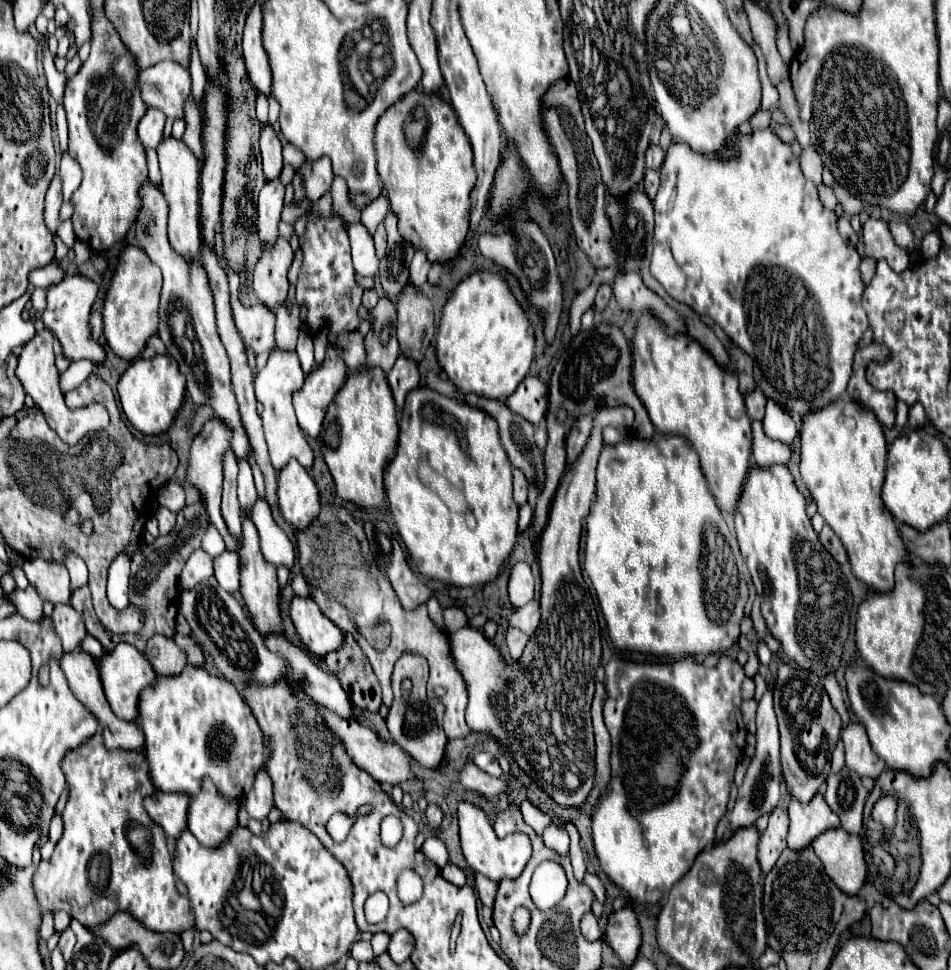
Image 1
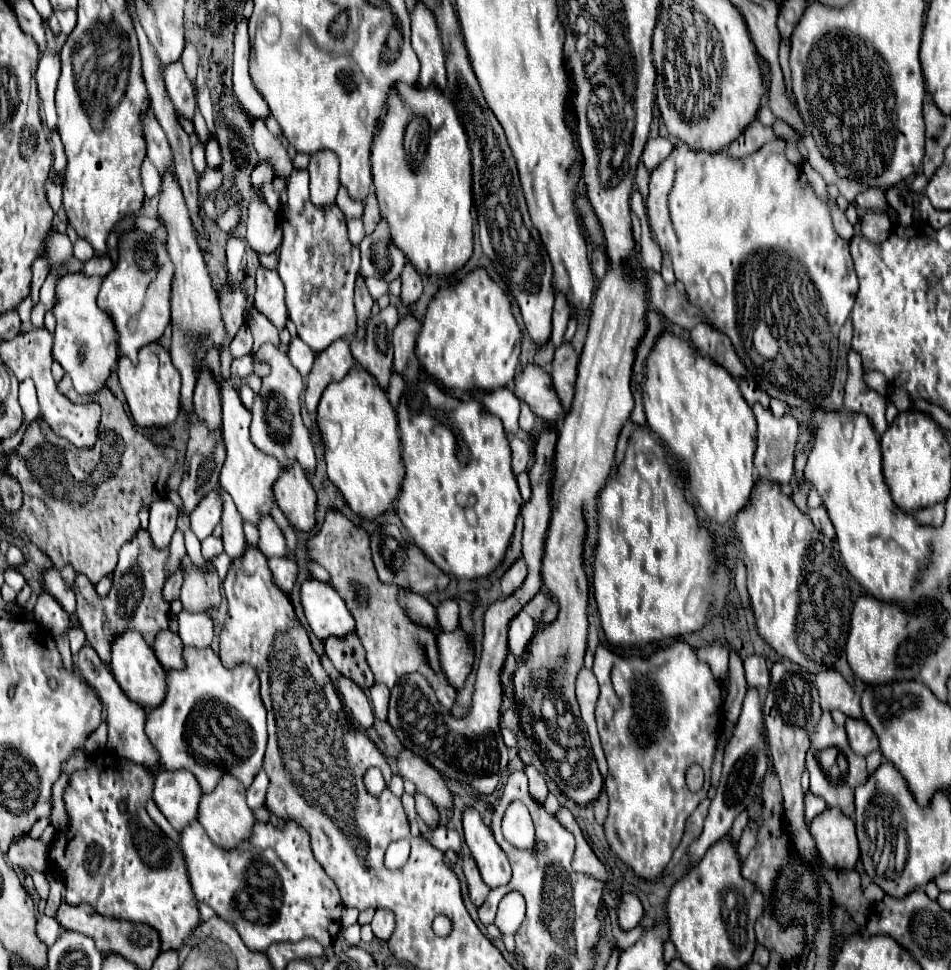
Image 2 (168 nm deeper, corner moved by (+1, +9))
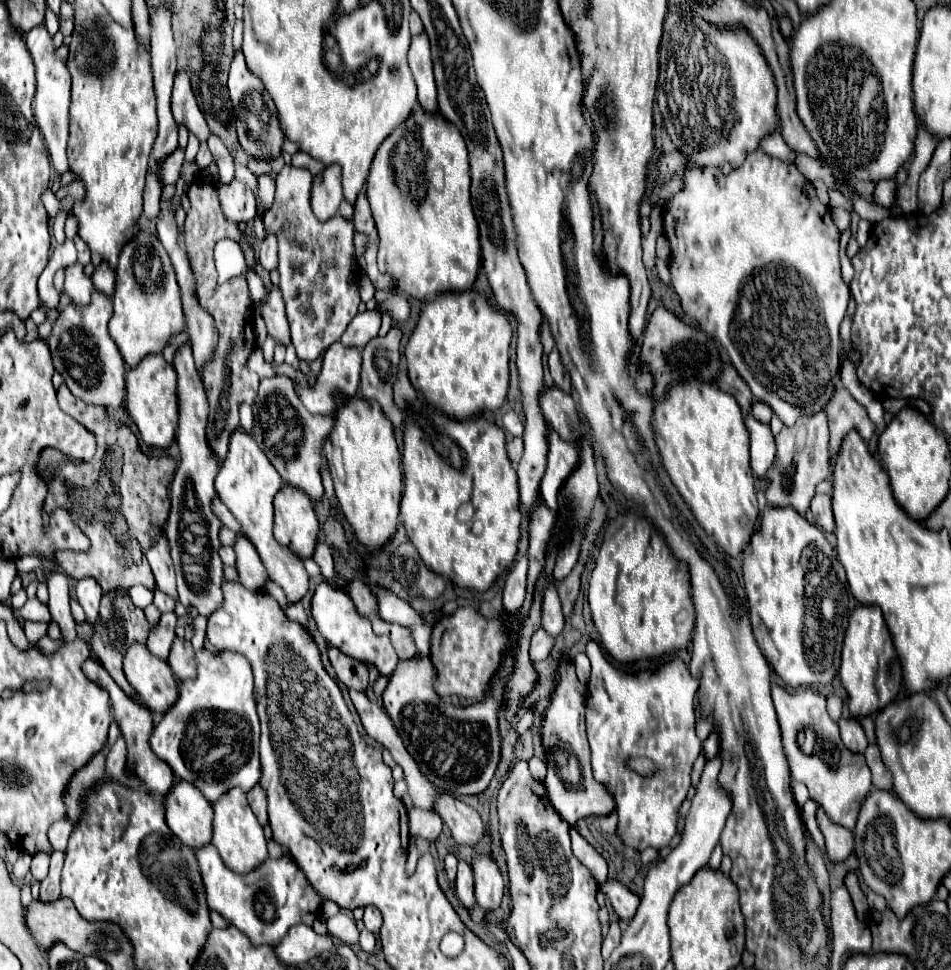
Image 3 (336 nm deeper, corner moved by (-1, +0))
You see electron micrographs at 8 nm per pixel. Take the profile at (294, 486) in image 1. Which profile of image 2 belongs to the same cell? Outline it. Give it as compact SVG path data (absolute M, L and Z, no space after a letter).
M292 464L278 476L278 482L274 484L274 498L290 526L306 532L314 528L316 492L298 464Z

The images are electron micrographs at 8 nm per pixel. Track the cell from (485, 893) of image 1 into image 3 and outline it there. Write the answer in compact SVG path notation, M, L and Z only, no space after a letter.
M458 861L458 879L456 879L456 895L460 903L470 909L476 903L474 895L474 875L466 861Z

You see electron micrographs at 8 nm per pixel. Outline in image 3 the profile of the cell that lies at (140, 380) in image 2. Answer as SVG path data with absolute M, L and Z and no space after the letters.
M146 355L138 367L126 371L126 409L146 445L168 447L174 441L178 427L176 371L162 355Z

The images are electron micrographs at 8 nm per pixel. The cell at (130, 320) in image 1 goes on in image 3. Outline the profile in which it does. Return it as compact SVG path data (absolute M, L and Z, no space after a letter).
M140 233L122 247L116 267L116 293L112 301L114 315L108 329L118 349L122 347L122 357L128 367L136 367L144 355L160 353L168 339L186 327L180 287L176 283L176 273L172 271L172 261L168 259L160 239L154 235Z

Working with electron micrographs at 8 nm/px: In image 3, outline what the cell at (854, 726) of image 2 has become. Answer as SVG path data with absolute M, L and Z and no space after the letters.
M840 719L840 737L844 741L844 745L854 751L854 753L864 753L866 747L868 747L868 741L866 741L866 735L864 735L864 729L860 727L858 721L848 721L848 719Z

